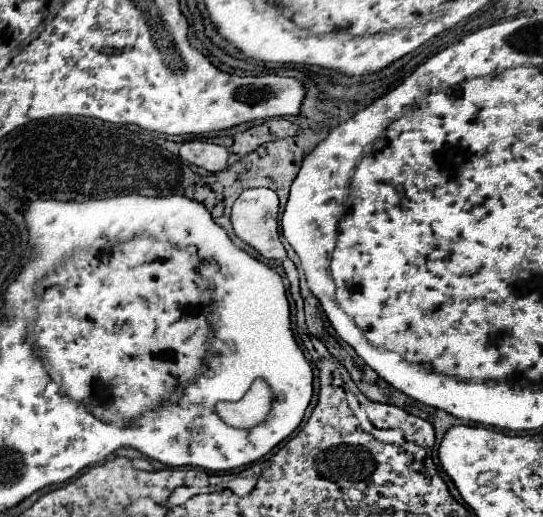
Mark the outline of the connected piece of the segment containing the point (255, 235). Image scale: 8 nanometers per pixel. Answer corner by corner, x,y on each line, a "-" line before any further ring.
251,188
245,194
241,194
235,204
233,204
233,212
231,212
231,224
235,234
247,242
249,246
253,246
259,254
269,254
269,258
273,260
281,260
287,278
295,278
297,276
297,268
295,264
287,258
287,252
279,240
279,232
277,232
277,214
279,214
279,198
273,190
269,188

